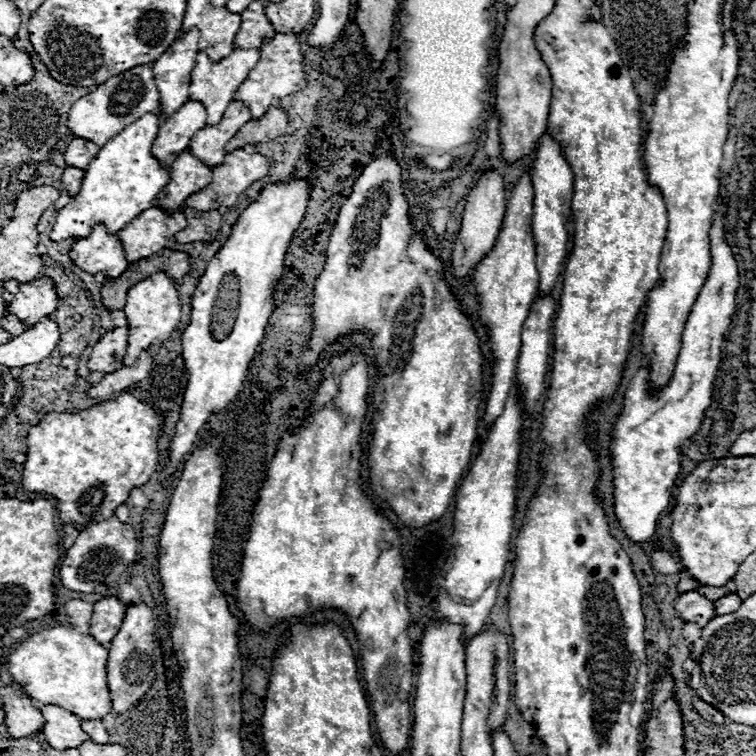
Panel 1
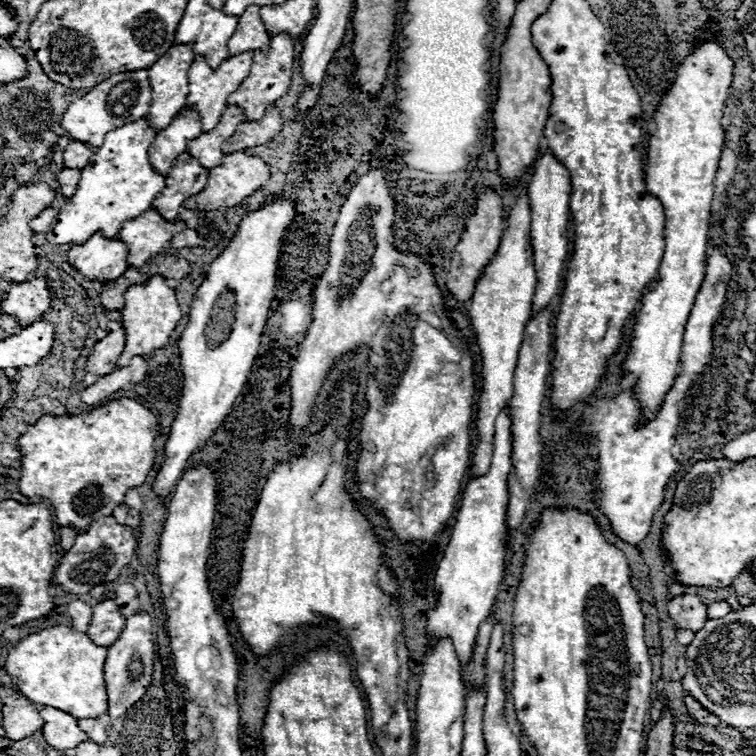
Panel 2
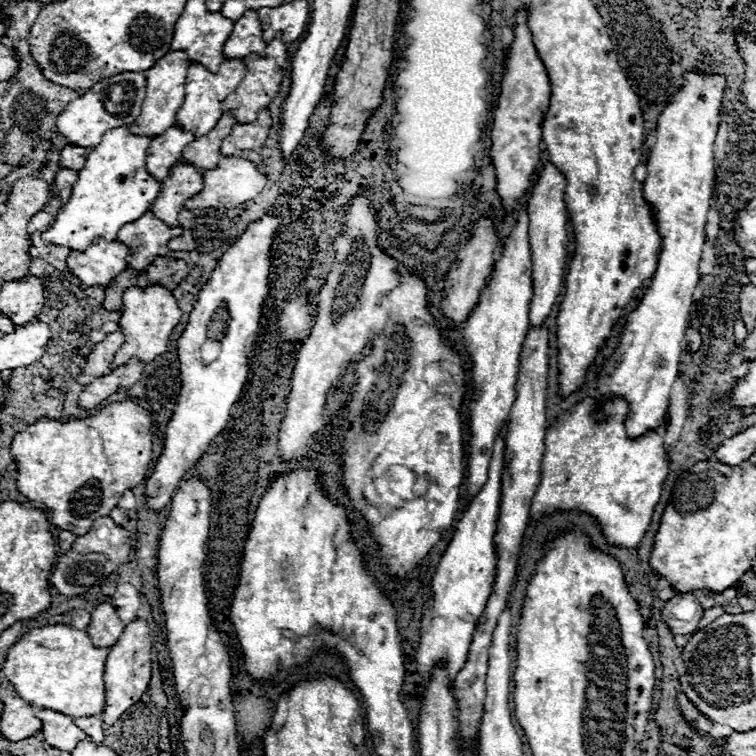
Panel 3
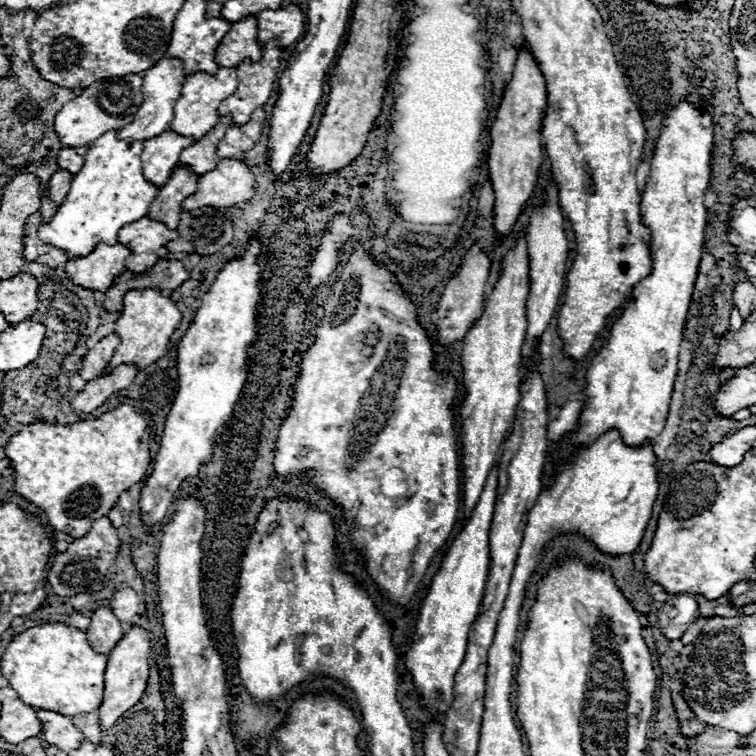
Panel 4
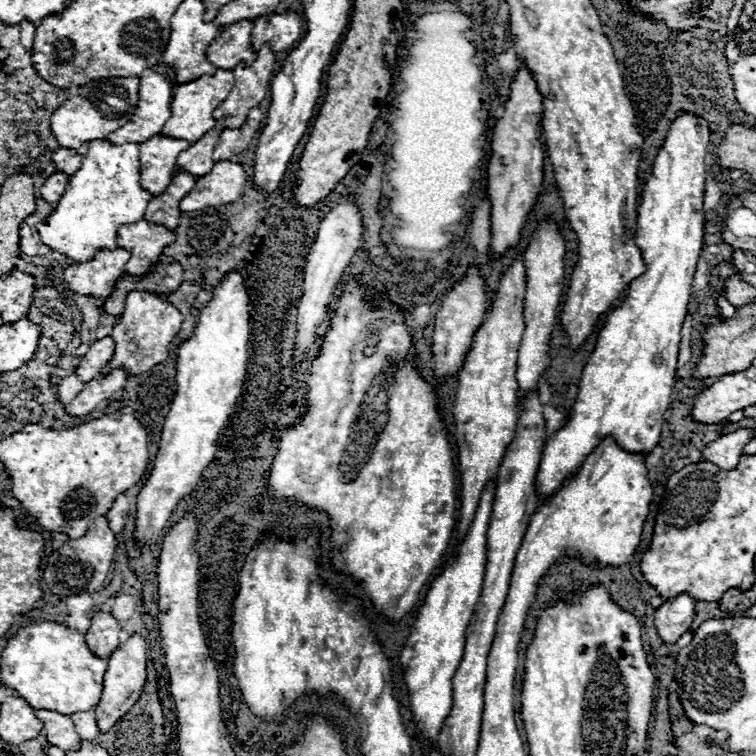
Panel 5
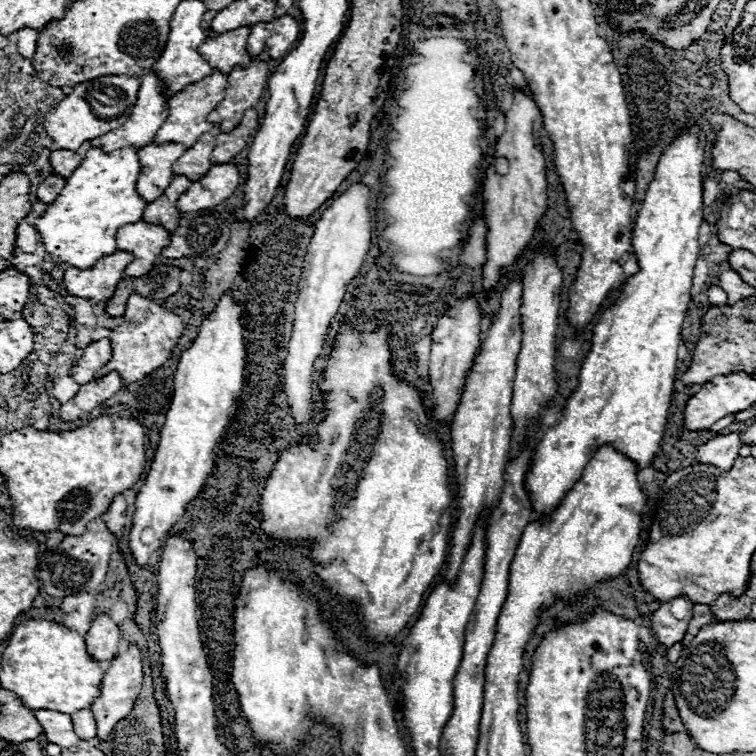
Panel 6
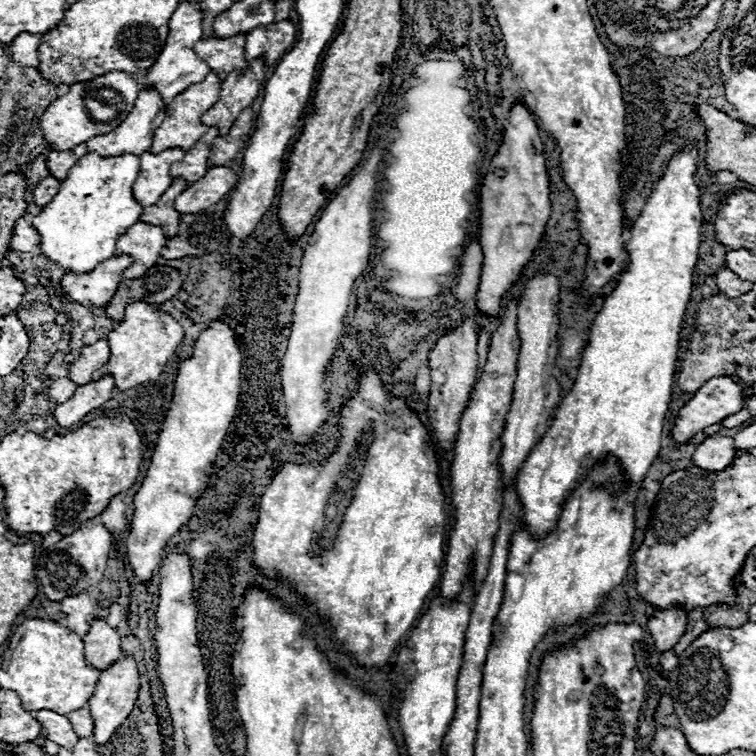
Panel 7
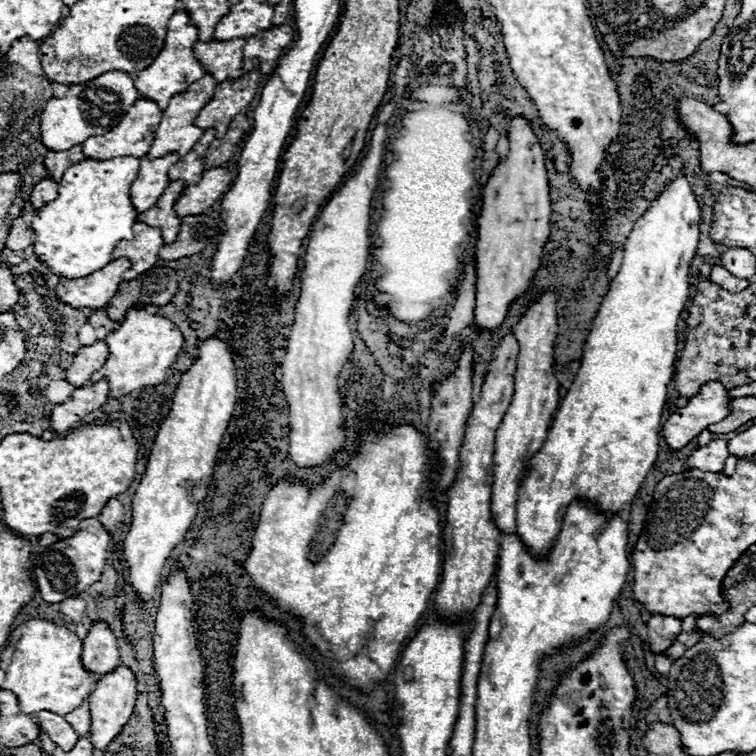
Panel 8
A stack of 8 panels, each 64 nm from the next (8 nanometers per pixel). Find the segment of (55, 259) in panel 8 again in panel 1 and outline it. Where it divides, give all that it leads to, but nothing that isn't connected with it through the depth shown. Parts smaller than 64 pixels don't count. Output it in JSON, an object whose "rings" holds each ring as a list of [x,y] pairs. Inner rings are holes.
{"rings":[[[144,114],[132,126],[124,128],[116,138],[100,148],[90,166],[86,168],[82,190],[74,200],[56,214],[56,222],[50,232],[50,240],[60,242],[66,238],[82,238],[92,230],[92,224],[104,224],[110,234],[116,234],[126,224],[130,224],[140,212],[150,208],[156,196],[170,180],[168,168],[164,168],[152,156],[152,142],[158,134],[158,116]]]}

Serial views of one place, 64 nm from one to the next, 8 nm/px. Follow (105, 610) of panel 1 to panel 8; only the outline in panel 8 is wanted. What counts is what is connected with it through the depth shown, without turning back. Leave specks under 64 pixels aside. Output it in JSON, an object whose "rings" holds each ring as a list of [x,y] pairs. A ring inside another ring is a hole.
{"rings":[[[94,622],[82,642],[82,664],[88,672],[104,674],[120,664],[118,638],[106,622]]]}

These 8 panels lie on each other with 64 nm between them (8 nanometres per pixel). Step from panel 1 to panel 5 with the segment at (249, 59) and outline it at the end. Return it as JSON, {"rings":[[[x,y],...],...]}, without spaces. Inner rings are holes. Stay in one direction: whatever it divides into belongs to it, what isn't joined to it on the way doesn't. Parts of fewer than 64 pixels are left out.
{"rings":[[[216,70],[214,76],[200,76],[200,80],[192,80],[192,84],[184,84],[184,88],[176,88],[174,98],[172,98],[172,116],[168,124],[164,124],[162,134],[180,138],[180,140],[188,140],[188,142],[200,140],[210,128],[216,126],[212,112],[230,94],[232,88],[234,88],[232,70]]]}

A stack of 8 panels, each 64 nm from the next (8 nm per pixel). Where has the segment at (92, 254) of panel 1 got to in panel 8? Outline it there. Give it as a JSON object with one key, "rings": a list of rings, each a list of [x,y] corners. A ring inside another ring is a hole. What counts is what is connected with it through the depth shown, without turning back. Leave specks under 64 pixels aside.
{"rings":[[[118,258],[100,268],[100,272],[94,272],[92,276],[84,276],[80,280],[60,278],[60,284],[56,288],[58,298],[72,308],[104,308],[108,300],[118,292],[118,284],[124,280],[122,274],[128,268],[132,268],[132,262],[126,258]]]}

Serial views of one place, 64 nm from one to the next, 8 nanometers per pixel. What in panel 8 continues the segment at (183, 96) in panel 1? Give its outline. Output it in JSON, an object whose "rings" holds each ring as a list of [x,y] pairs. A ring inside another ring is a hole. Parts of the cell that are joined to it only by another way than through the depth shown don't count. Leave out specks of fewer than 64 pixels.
{"rings":[[[140,98],[130,108],[128,116],[124,116],[124,120],[112,132],[108,132],[104,136],[92,136],[92,140],[86,140],[82,144],[84,156],[86,158],[94,158],[94,160],[110,160],[110,158],[116,158],[116,156],[136,156],[136,158],[142,158],[150,150],[150,144],[154,140],[154,130],[160,124],[160,120],[162,120],[162,112],[160,112],[158,104],[154,100]]]}

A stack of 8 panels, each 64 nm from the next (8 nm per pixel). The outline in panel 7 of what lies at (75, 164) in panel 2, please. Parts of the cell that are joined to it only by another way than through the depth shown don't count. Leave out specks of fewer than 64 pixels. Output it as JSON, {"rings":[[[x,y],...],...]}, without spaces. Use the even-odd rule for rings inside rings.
{"rings":[[[80,144],[80,146],[74,148],[74,150],[64,150],[64,152],[52,150],[52,152],[48,154],[48,160],[46,160],[50,174],[52,174],[54,178],[58,178],[58,180],[64,180],[64,178],[68,176],[68,170],[70,170],[84,154],[86,154],[86,146],[84,146],[84,144]]]}

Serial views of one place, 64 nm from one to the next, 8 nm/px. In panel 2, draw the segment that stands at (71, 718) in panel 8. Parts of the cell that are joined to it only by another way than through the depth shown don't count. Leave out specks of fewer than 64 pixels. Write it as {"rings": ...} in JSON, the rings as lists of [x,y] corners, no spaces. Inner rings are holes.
{"rings":[[[84,718],[84,720],[78,720],[80,728],[84,728],[84,732],[88,734],[88,738],[96,744],[106,744],[108,736],[106,736],[106,728],[104,724],[98,720],[98,718]]]}

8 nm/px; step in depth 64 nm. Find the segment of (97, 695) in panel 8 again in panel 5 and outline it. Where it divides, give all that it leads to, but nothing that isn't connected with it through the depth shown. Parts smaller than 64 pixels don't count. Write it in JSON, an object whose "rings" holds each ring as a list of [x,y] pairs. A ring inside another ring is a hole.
{"rings":[[[132,634],[120,648],[116,648],[108,658],[108,670],[104,676],[102,700],[94,708],[100,732],[108,732],[140,698],[146,682],[146,642],[140,634]]]}

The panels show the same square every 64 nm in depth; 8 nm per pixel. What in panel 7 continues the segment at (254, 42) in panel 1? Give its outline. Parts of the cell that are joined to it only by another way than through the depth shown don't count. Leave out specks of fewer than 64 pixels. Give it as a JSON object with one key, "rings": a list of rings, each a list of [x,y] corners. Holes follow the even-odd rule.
{"rings":[[[246,34],[224,40],[208,38],[208,40],[200,40],[194,52],[212,68],[214,74],[226,76],[232,70],[240,70],[240,72],[248,70],[248,62],[244,56],[244,42],[246,42]]]}

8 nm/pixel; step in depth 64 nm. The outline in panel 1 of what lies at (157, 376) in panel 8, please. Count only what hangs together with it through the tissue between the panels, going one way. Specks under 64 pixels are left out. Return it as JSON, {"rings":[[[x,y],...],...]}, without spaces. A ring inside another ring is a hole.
{"rings":[[[164,272],[148,276],[146,280],[134,284],[128,290],[124,312],[126,312],[128,328],[130,328],[124,364],[132,366],[144,348],[152,346],[154,340],[166,340],[176,328],[176,324],[180,322],[180,294],[176,290],[176,284]]]}

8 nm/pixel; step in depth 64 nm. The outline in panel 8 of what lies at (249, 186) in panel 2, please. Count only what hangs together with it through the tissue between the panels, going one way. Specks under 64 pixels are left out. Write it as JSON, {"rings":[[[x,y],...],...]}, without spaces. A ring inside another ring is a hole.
{"rings":[[[224,168],[206,170],[200,184],[186,186],[184,192],[178,196],[176,214],[178,216],[202,214],[206,208],[210,208],[230,190],[232,182],[234,182],[234,174],[230,174]]]}

